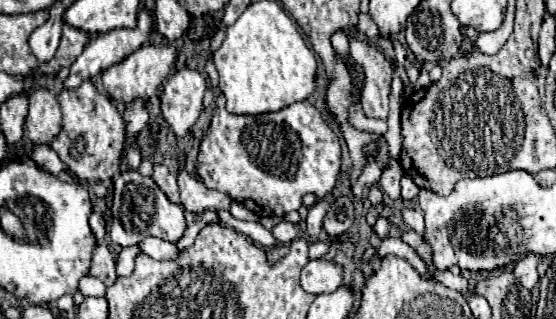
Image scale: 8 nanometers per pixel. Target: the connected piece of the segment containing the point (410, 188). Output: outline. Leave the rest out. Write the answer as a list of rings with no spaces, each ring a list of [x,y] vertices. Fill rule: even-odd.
[[[404,174],[402,178],[402,200],[412,200],[418,196],[418,186]]]

